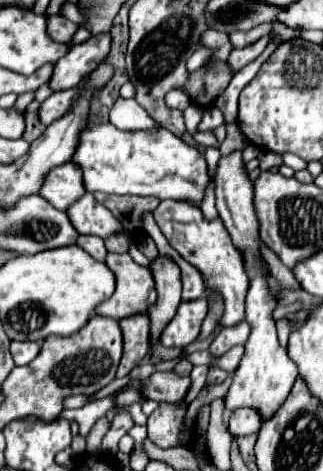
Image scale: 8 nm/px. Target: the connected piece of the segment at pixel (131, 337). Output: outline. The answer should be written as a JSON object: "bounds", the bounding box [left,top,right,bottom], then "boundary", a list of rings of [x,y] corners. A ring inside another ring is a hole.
{"bounds":[117,314,151,378],"boundary":[[[135,314],[133,318],[119,320],[123,330],[123,358],[117,370],[117,378],[125,378],[135,364],[147,354],[149,350],[149,338],[151,338],[151,326],[147,314]]]}

